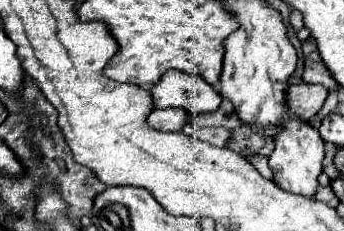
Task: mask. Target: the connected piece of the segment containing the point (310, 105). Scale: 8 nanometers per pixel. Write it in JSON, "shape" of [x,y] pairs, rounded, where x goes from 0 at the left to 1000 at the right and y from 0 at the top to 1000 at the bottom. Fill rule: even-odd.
{"shape":[[[840,368],[834,394],[834,472],[875,506],[881,524],[898,524],[916,506],[916,489],[933,472],[933,455],[951,429],[951,385],[933,368]]]}

